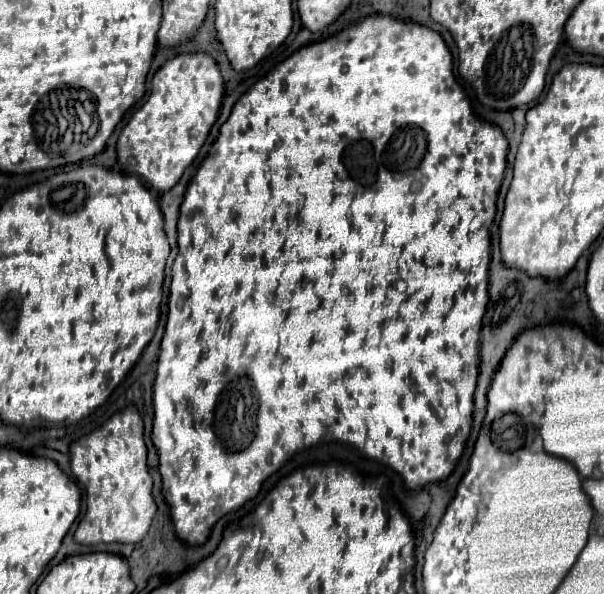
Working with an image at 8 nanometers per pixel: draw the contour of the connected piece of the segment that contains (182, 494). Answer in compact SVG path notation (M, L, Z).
M365 18L347 30L339 32L337 36L309 44L289 56L285 62L281 62L275 70L271 70L265 78L261 78L257 84L253 84L235 104L231 116L227 122L221 126L219 138L213 142L209 156L203 160L201 168L193 176L191 184L187 186L183 204L181 204L181 216L179 216L179 254L173 262L173 280L171 280L171 294L169 294L169 314L167 314L167 326L165 334L161 340L161 352L157 360L157 374L155 374L155 384L153 384L153 444L159 454L159 472L163 478L163 498L171 506L171 518L175 524L175 530L181 540L189 544L205 544L209 538L213 524L223 518L231 510L239 510L245 502L255 498L261 490L261 484L277 472L283 462L287 462L293 454L311 448L319 442L335 440L343 444L357 446L367 458L383 462L391 466L397 474L401 474L403 482L407 484L409 490L423 488L425 484L445 480L459 456L463 454L465 442L471 432L473 424L473 392L477 386L477 366L479 366L479 334L481 334L481 320L485 314L487 306L487 266L491 258L491 238L489 238L489 228L495 218L495 200L499 194L499 186L505 174L505 158L507 158L507 138L503 136L501 128L483 122L473 116L469 100L465 90L457 84L453 76L453 56L449 48L445 46L441 34L435 30L429 30L427 26L413 24L413 22L401 22L401 20L391 20L391 18Z

